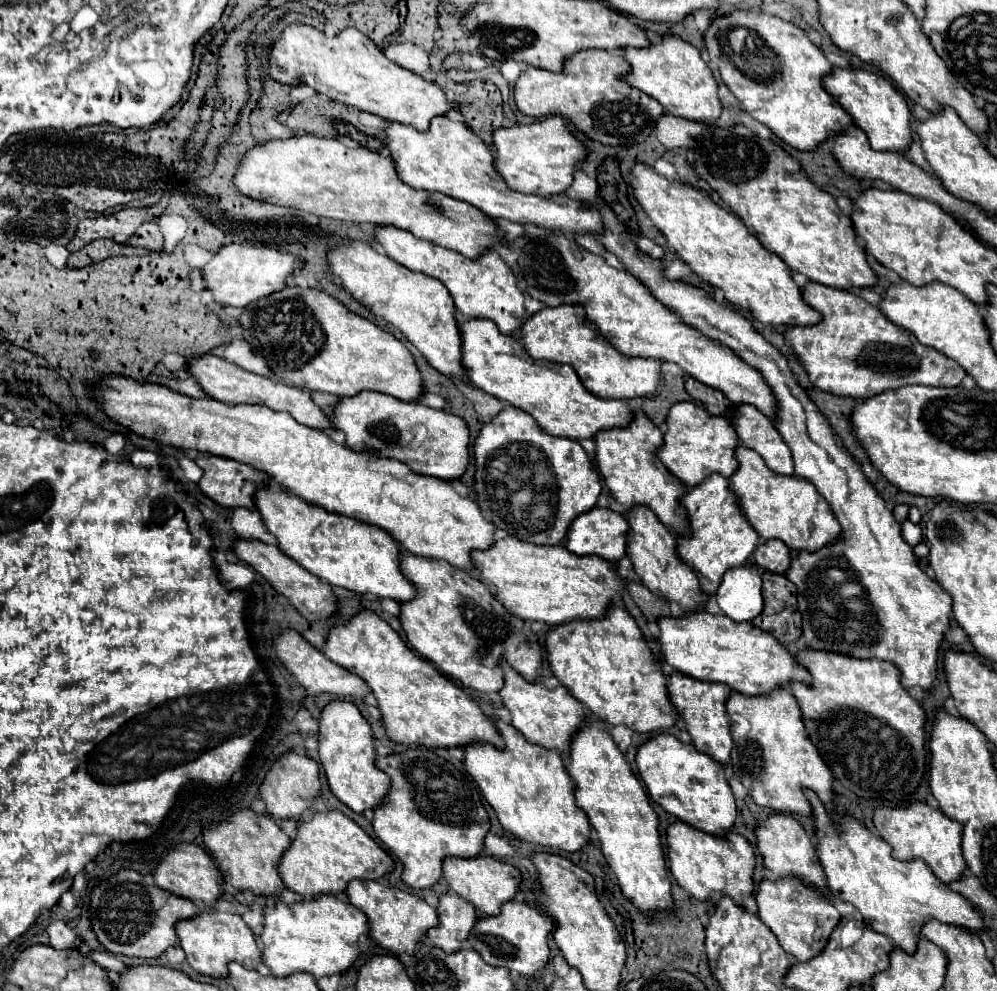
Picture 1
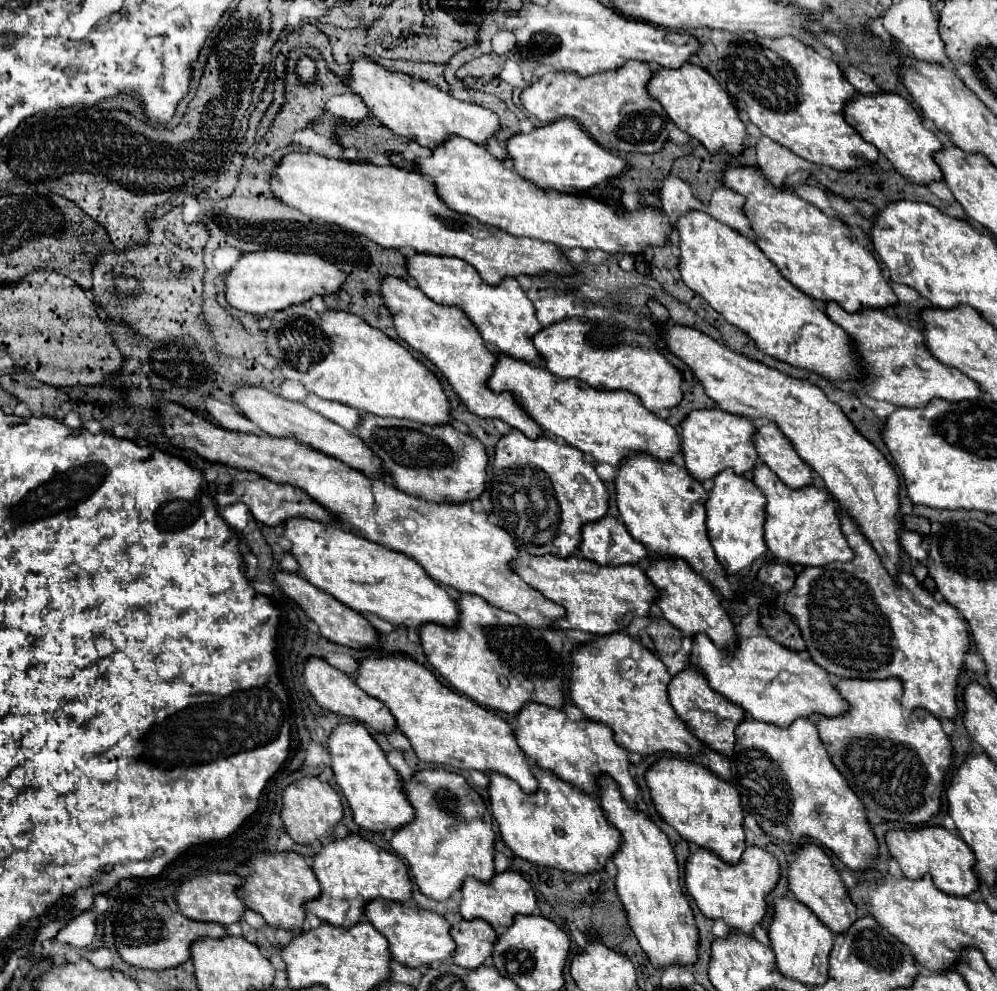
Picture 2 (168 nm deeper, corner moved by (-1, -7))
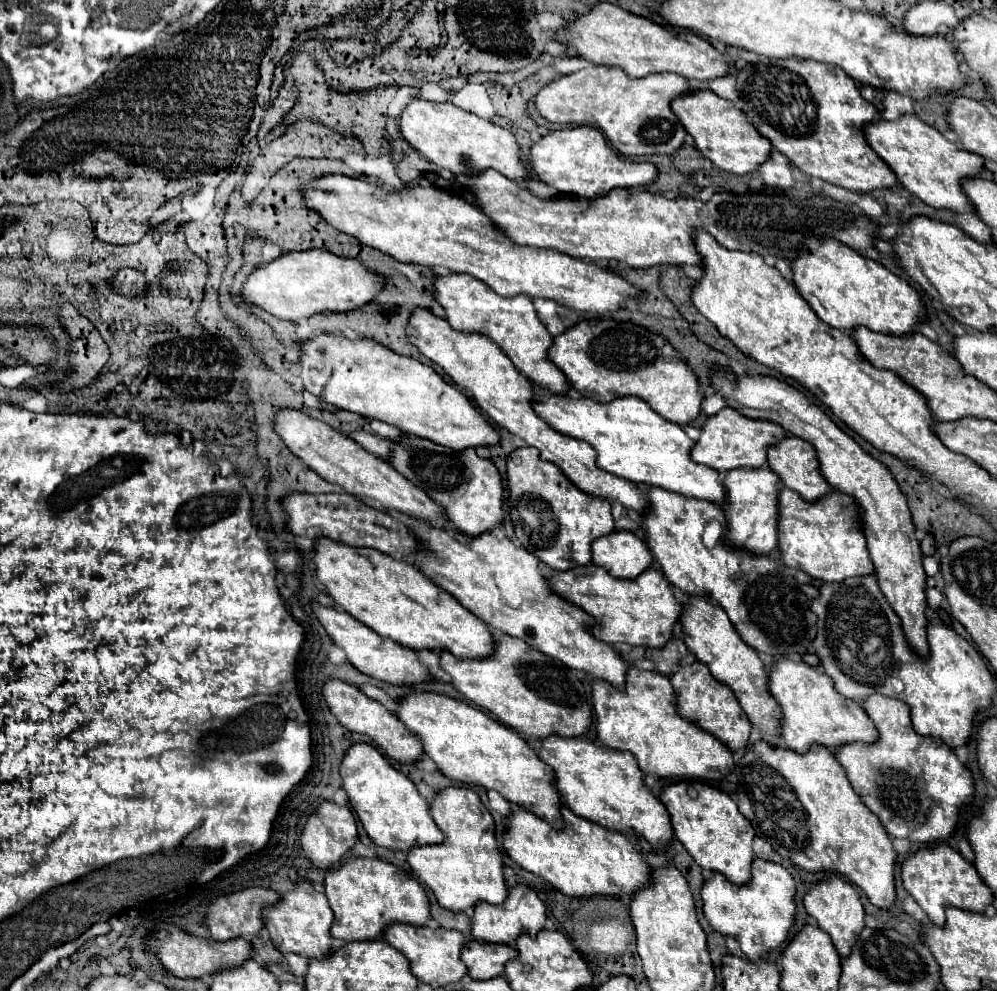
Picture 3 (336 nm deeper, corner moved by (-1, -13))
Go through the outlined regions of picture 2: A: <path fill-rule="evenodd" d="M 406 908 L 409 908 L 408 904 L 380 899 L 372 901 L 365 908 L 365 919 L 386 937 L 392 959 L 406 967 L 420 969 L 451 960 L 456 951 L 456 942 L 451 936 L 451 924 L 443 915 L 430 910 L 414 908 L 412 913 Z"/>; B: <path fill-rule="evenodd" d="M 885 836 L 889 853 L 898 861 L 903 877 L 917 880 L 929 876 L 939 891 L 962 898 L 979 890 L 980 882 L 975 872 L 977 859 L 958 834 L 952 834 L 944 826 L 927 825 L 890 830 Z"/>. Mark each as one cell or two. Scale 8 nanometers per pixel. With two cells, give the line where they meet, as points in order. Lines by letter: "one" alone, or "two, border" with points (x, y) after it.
A: one
B: one

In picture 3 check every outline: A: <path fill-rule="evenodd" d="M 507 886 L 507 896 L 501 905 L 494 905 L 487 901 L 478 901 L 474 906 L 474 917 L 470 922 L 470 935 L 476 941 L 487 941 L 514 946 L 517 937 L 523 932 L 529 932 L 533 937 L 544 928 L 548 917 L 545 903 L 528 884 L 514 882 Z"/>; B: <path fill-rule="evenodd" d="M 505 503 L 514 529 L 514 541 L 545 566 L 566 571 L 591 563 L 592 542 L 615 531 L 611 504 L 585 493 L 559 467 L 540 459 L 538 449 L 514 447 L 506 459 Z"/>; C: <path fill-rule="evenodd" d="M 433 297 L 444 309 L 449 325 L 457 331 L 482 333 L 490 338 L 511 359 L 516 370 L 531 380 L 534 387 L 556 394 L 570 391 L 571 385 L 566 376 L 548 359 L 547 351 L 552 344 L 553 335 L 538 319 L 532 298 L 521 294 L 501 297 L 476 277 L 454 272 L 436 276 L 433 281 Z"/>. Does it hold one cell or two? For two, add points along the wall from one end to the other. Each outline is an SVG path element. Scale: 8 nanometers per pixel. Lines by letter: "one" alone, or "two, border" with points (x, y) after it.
A: one
B: one
C: one

